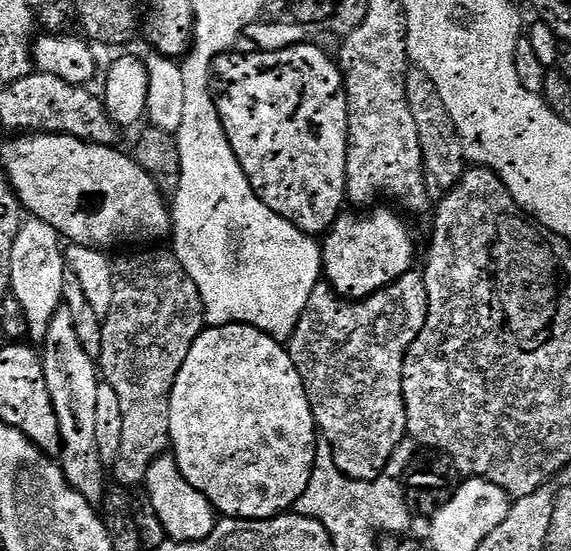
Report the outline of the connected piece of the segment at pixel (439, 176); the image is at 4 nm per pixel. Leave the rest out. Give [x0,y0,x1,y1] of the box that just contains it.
[406,68,466,190]

